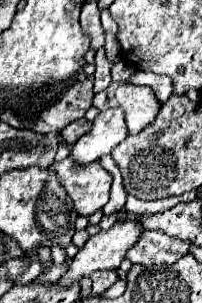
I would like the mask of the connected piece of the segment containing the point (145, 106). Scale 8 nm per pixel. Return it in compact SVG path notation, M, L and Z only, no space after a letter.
M117 81L111 83L107 89L95 93L93 107L97 107L99 111L121 107L125 111L125 123L129 133L139 133L155 119L161 103L157 101L151 87L133 85L129 81Z

